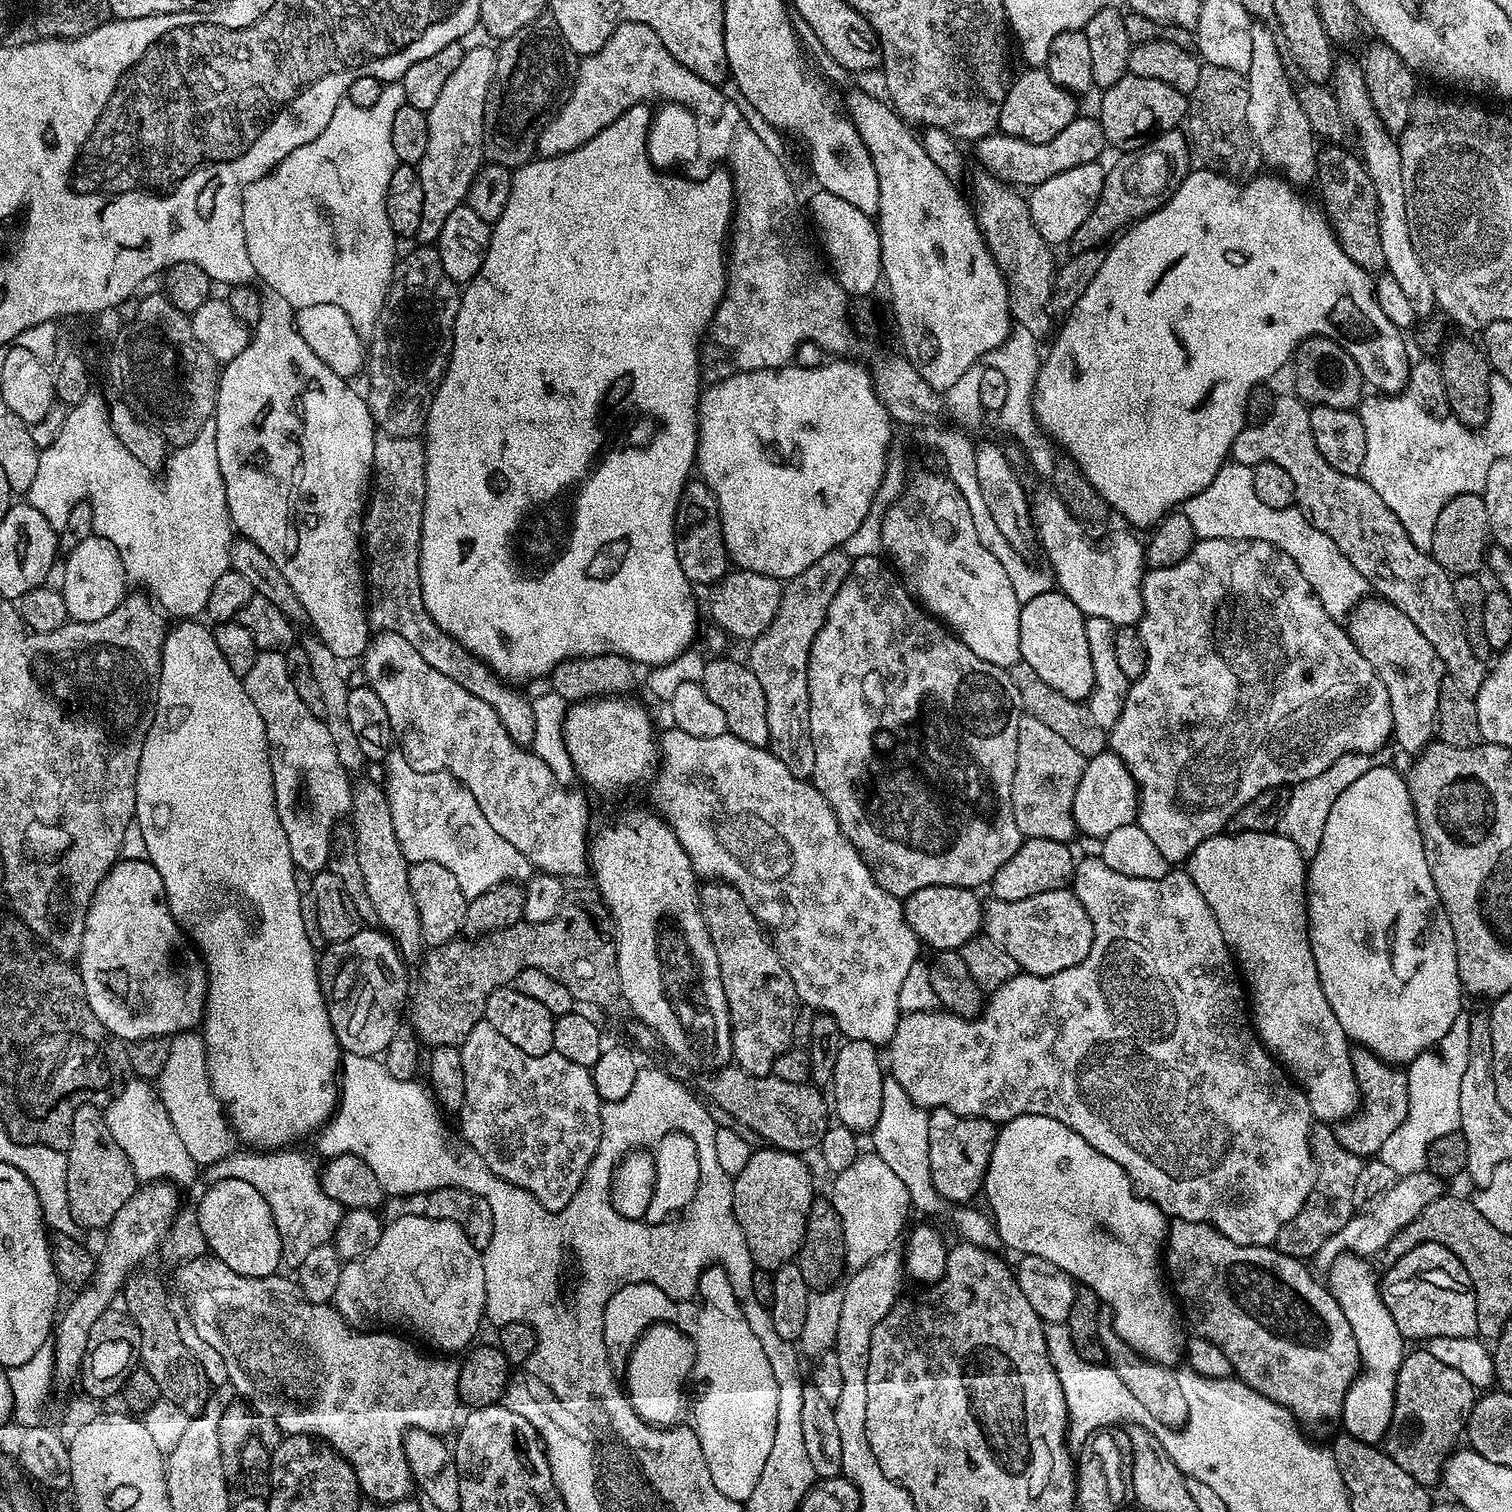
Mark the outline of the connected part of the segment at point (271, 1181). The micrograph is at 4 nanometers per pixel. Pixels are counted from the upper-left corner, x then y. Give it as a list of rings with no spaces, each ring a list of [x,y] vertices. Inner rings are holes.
[[[233,1150],[229,1156],[202,1168],[202,1180],[211,1185],[222,1179],[236,1178],[248,1182],[266,1200],[277,1224],[281,1238],[281,1258],[292,1270],[299,1269],[300,1263],[318,1246],[329,1243],[336,1235],[342,1209],[338,1201],[330,1198],[320,1186],[319,1163],[315,1164],[304,1152],[292,1150]]]

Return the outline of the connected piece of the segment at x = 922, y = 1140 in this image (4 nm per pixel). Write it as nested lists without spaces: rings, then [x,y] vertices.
[[[891,1076],[885,1077],[882,1088],[882,1107],[880,1116],[870,1133],[873,1153],[890,1167],[910,1194],[913,1209],[930,1216],[942,1216],[950,1209],[950,1220],[960,1238],[965,1243],[978,1245],[988,1251],[997,1251],[1001,1247],[1000,1236],[997,1234],[991,1217],[972,1208],[973,1205],[951,1205],[944,1196],[938,1194],[930,1174],[929,1154],[929,1113],[918,1107],[900,1083]]]

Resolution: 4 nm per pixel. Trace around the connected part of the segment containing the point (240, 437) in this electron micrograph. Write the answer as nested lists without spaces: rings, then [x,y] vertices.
[[[264,288],[260,292],[262,302],[262,314],[259,323],[255,325],[251,333],[246,350],[238,354],[229,364],[223,365],[218,376],[216,390],[216,411],[214,423],[216,426],[216,445],[218,446],[218,470],[222,474],[222,482],[226,492],[226,506],[228,517],[232,520],[232,527],[243,539],[254,542],[278,566],[282,578],[290,582],[298,602],[308,615],[307,623],[313,624],[316,639],[321,640],[332,651],[338,654],[342,662],[348,660],[359,661],[368,648],[370,639],[370,625],[368,623],[368,609],[366,607],[366,568],[362,563],[362,521],[366,511],[366,489],[372,478],[372,463],[374,462],[374,442],[378,435],[378,429],[372,420],[368,409],[368,401],[363,395],[360,396],[351,388],[345,377],[334,374],[322,358],[318,358],[310,346],[306,346],[306,338],[298,334],[296,325],[296,313],[290,302],[278,294],[278,290]]]

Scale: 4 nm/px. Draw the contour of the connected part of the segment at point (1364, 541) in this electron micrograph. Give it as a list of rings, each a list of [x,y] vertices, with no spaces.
[[[1287,395],[1276,396],[1272,414],[1266,417],[1262,424],[1248,424],[1238,434],[1238,438],[1234,438],[1230,453],[1231,459],[1237,464],[1249,466],[1258,464],[1282,466],[1282,470],[1286,470],[1286,474],[1290,474],[1290,478],[1294,482],[1294,494],[1297,498],[1303,497],[1304,492],[1312,492],[1312,497],[1308,500],[1308,508],[1306,507],[1309,525],[1319,535],[1330,538],[1330,542],[1334,542],[1334,546],[1338,546],[1338,550],[1344,552],[1346,558],[1350,558],[1350,566],[1354,566],[1354,570],[1358,570],[1358,574],[1362,574],[1369,589],[1377,597],[1387,600],[1395,608],[1402,610],[1402,614],[1406,614],[1406,618],[1410,618],[1410,622],[1414,622],[1414,626],[1418,626],[1418,630],[1422,630],[1426,642],[1430,642],[1430,646],[1434,646],[1438,658],[1442,658],[1445,673],[1451,679],[1458,681],[1462,690],[1474,698],[1484,681],[1486,664],[1485,661],[1476,657],[1474,650],[1470,650],[1468,635],[1464,632],[1464,615],[1454,598],[1453,577],[1431,554],[1416,548],[1410,542],[1402,522],[1398,522],[1398,518],[1392,513],[1390,506],[1386,506],[1386,502],[1382,502],[1382,498],[1378,498],[1378,494],[1374,494],[1374,486],[1370,486],[1360,476],[1340,475],[1334,470],[1334,466],[1330,466],[1326,462],[1326,458],[1322,458],[1322,454],[1314,442],[1314,434],[1310,430],[1310,411],[1305,410],[1306,405],[1299,396]]]

